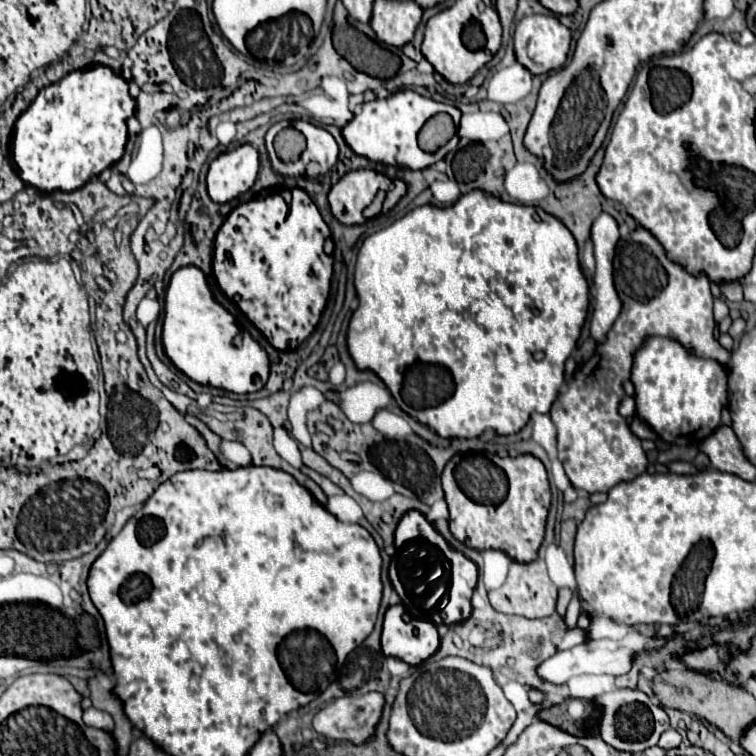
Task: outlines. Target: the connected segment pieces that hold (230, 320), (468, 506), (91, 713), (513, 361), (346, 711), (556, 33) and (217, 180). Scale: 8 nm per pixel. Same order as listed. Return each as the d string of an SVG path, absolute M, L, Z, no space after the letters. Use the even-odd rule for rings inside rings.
M181 267L173 273L165 295L163 347L173 365L189 379L219 387L237 395L259 391L269 377L267 351L257 341L241 341L235 317L213 299L207 279L197 267Z
M456 454L445 466L441 474L442 489L445 501L449 505L449 527L451 533L463 541L467 547L477 551L499 549L511 555L519 563L529 563L537 557L537 549L543 541L545 519L551 505L551 488L547 481L547 471L543 463L533 455L517 455L513 457L513 483L509 481L509 493L501 503L477 503L467 497L457 485L453 471L461 461Z
M91 707L91 709L87 709L85 711L85 723L89 725L89 727L99 727L97 723L113 723L113 719L107 715L107 713L103 713L103 711L99 711L99 709L95 709L95 707Z
M477 189L473 193L461 195L455 205L449 207L421 205L393 225L369 235L359 249L356 264L355 291L359 309L349 321L349 353L359 369L371 369L383 379L383 383L407 415L417 417L423 425L435 429L441 437L469 439L479 437L485 429L495 429L499 435L511 435L525 427L531 413L549 413L563 385L565 361L577 345L589 307L589 285L579 265L577 243L557 217L539 207L507 203L491 193Z
M375 691L359 697L341 697L315 715L313 727L317 733L333 741L351 741L361 745L369 735L373 735L381 707L383 695Z
M527 15L517 23L513 41L515 41L515 59L533 75L541 75L565 65L571 47L571 31L563 23L559 23L555 15Z
M241 145L221 153L207 173L209 197L215 203L227 203L251 189L259 171L259 151L251 145Z

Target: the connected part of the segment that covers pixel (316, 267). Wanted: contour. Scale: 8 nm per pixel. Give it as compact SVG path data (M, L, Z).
M299 187L291 189L291 201L283 199L281 189L261 191L257 199L235 207L217 233L213 249L213 273L219 287L279 351L297 349L313 333L321 319L333 275L333 257L323 251L323 243L329 239L329 235L331 231L317 205L307 191Z

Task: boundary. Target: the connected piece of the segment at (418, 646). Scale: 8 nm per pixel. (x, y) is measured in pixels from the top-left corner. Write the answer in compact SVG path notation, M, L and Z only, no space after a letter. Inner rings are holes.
M399 603L385 613L381 647L387 657L419 665L439 649L439 633L433 621L409 617L405 605Z

